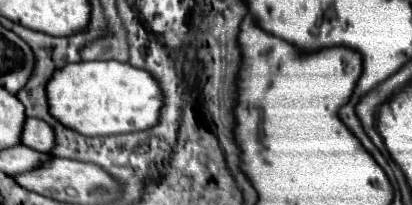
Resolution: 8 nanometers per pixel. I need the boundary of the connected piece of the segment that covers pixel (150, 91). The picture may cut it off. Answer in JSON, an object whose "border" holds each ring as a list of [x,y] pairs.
{"border":[[[116,60],[68,64],[62,70],[54,72],[52,80],[46,86],[46,94],[48,94],[50,114],[58,118],[64,126],[84,136],[110,136],[110,134],[148,130],[160,122],[160,110],[164,106],[164,92],[160,88],[160,82],[152,74]]]}

